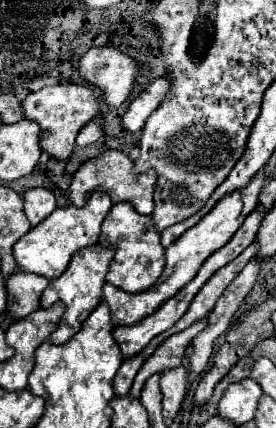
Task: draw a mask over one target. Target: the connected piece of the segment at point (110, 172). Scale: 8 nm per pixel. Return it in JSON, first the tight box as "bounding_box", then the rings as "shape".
{"bounding_box":[70,149,158,215],"shape":[[[108,149],[104,153],[100,153],[98,157],[86,161],[84,165],[80,165],[80,169],[74,173],[72,185],[70,185],[70,197],[72,203],[82,207],[88,201],[88,195],[96,189],[106,191],[114,203],[120,201],[130,201],[134,205],[134,209],[138,209],[138,213],[142,215],[150,215],[154,211],[154,189],[156,189],[156,181],[158,175],[154,173],[154,169],[148,169],[146,173],[134,173],[134,161],[124,153],[124,151],[116,151],[116,149]]]}

